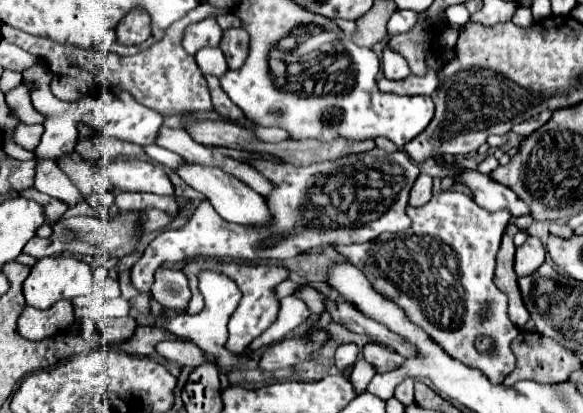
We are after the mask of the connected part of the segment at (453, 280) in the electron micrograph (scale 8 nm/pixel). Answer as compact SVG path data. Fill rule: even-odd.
M441 191L441 193L435 193L435 195L431 197L431 201L425 203L423 207L413 207L413 209L411 209L411 221L413 221L413 225L411 225L407 231L403 231L401 235L397 235L397 233L383 233L383 235L379 235L377 239L373 239L373 241L369 241L369 243L349 245L349 247L341 245L341 247L337 247L337 251L339 251L341 255L345 255L351 263L355 263L355 267L363 269L363 273L367 275L367 279L371 279L371 285L375 287L375 291L381 291L381 295L383 295L385 299L391 299L395 305L403 307L405 315L411 319L411 323L419 323L419 327L423 327L423 331L427 331L427 335L431 335L431 339L435 339L435 343L439 343L439 347L443 347L443 351L447 351L453 359L459 359L461 363L467 363L467 367L475 367L475 369L483 371L483 375L487 375L487 379L491 379L491 383L499 385L499 383L503 383L503 379L515 369L515 355L513 355L513 351L511 351L511 341L515 339L515 335L519 335L519 329L517 329L517 327L509 321L509 317L507 317L507 295L503 295L503 291L499 291L499 289L495 287L495 283L493 283L495 255L497 255L497 251L499 251L501 237L503 237L503 233L505 233L505 227L507 227L509 219L511 219L511 213L507 213L507 211L497 211L497 213L483 211L469 195L465 195L465 193L461 193L461 191ZM483 307L489 309L489 317L487 317L487 319L481 319ZM477 337L491 337L491 341L493 341L493 351L489 351L489 353L477 351L477 347L475 347Z

